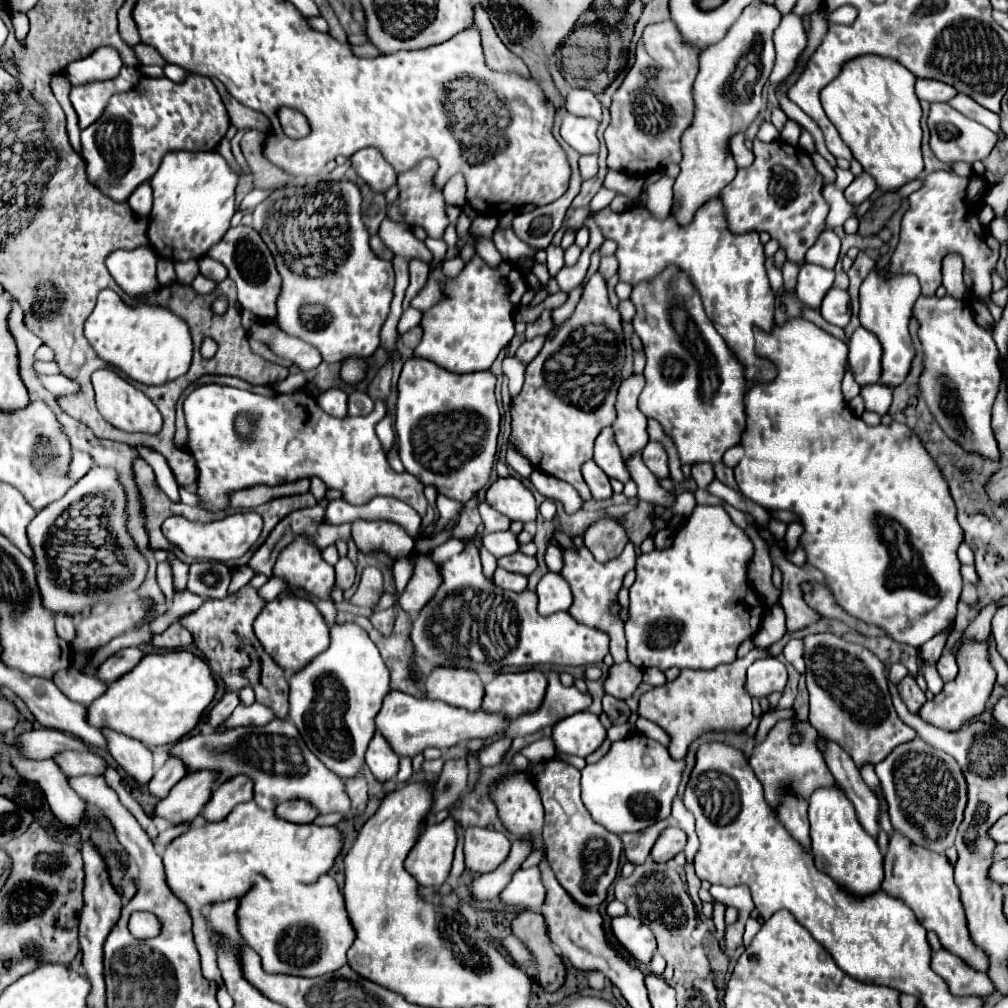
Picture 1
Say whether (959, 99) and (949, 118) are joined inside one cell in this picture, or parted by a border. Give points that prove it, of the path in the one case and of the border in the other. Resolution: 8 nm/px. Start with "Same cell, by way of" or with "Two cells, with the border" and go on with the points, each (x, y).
Two cells, with the border (947, 103), (952, 108), (958, 110), (958, 112), (964, 114), (964, 116), (986, 125), (992, 132), (999, 134)

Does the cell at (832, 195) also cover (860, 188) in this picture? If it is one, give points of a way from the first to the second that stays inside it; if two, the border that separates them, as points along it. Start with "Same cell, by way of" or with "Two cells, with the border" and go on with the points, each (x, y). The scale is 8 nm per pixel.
Two cells, with the border (844, 192), (846, 200), (848, 200), (848, 202), (852, 205), (860, 205), (862, 204), (862, 202), (869, 200)

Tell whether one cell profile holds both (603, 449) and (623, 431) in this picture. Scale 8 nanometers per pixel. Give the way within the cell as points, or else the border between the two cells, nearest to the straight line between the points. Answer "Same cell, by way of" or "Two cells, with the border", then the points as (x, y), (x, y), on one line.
Two cells, with the border (611, 427), (611, 429), (613, 429), (614, 431), (614, 438), (616, 444), (618, 445), (618, 448), (621, 450), (624, 460)

